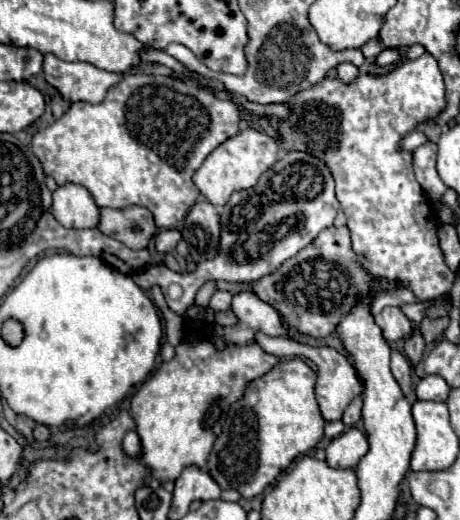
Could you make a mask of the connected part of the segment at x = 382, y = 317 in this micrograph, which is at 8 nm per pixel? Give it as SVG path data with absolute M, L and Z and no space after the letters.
M384 308L378 316L376 316L376 324L380 326L382 330L382 336L388 340L388 342L394 342L394 340L404 340L412 334L412 322L402 314L400 308Z

